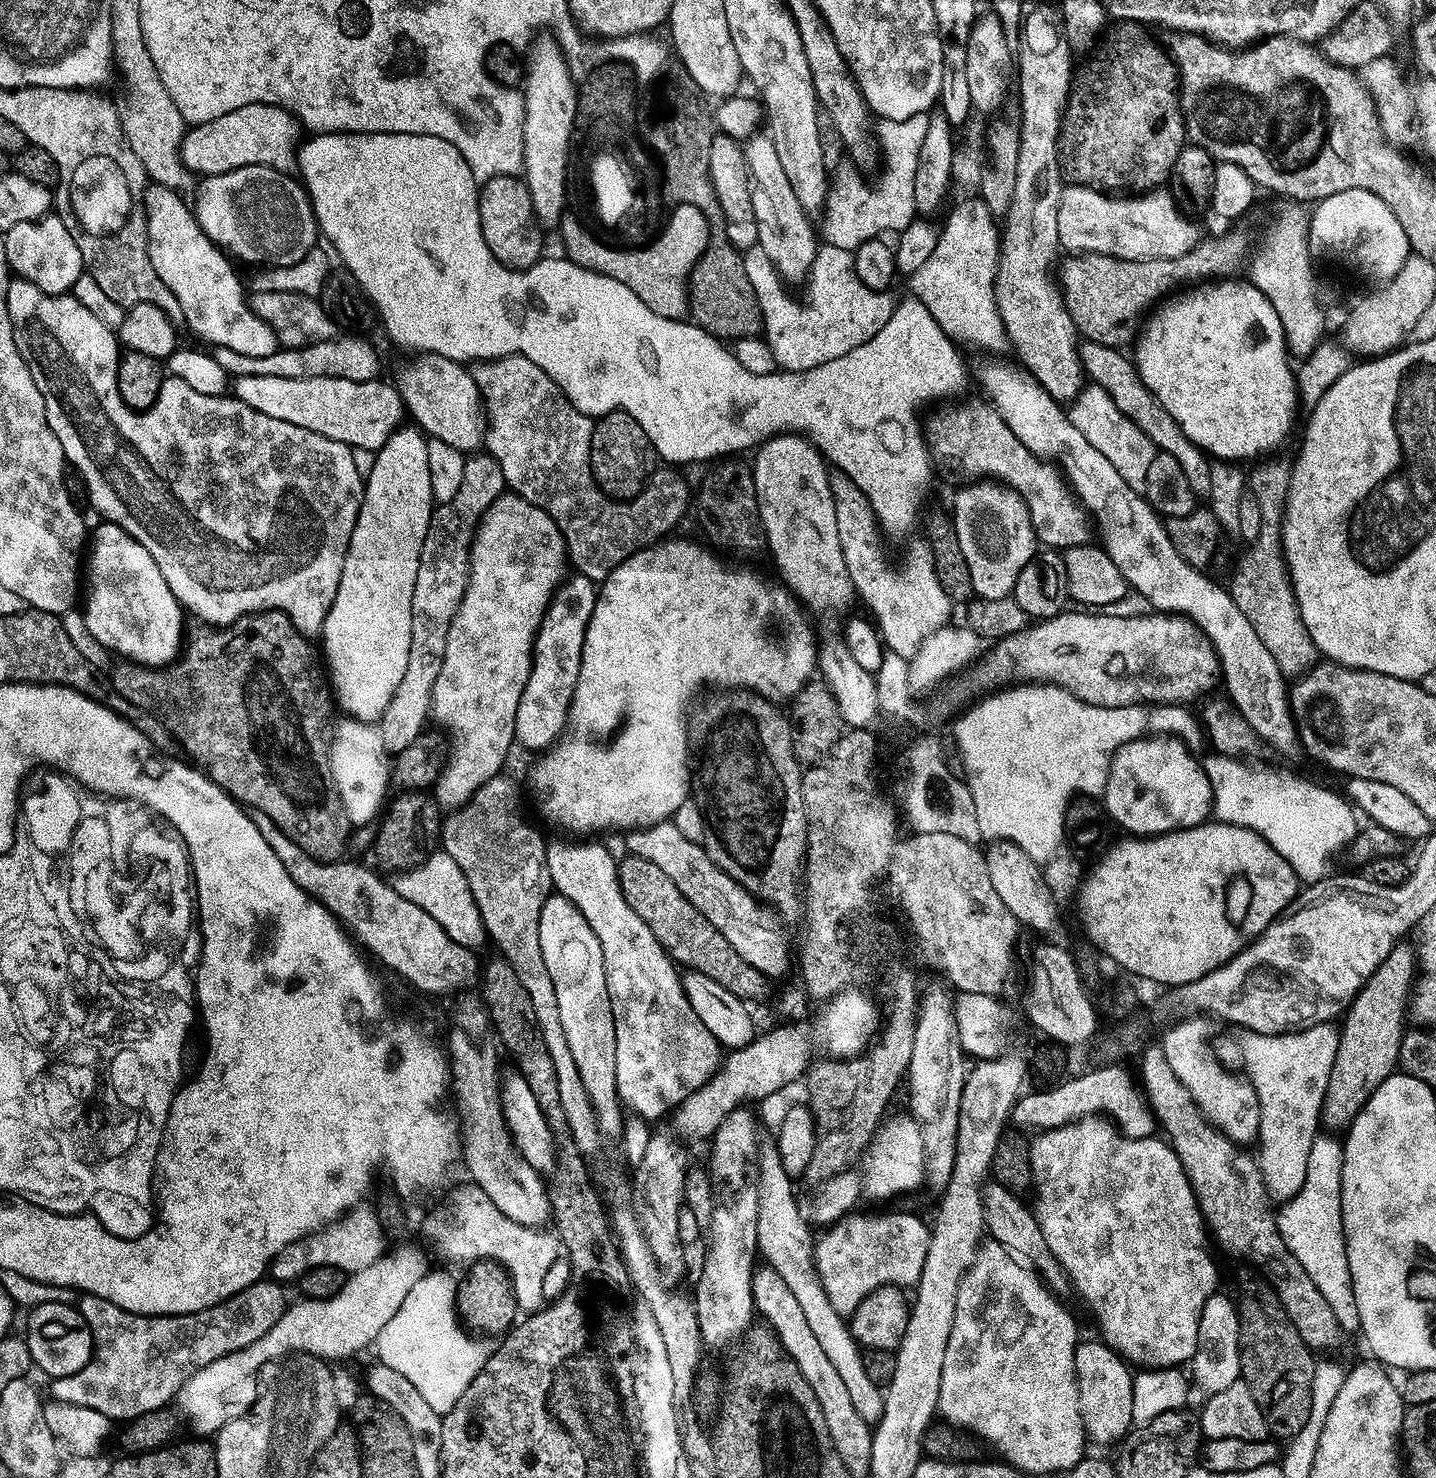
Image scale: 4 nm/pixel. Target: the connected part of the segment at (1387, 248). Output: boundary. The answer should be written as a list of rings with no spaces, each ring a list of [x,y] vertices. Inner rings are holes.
[[[1342,190],[1338,194],[1330,194],[1330,198],[1319,201],[1311,209],[1310,219],[1316,223],[1316,228],[1308,228],[1308,244],[1320,244],[1320,248],[1328,248],[1328,252],[1344,252],[1344,256],[1348,256],[1348,248],[1352,248],[1352,256],[1356,256],[1356,260],[1364,260],[1364,264],[1368,264],[1368,256],[1372,256],[1372,272],[1380,272],[1380,282],[1396,274],[1410,254],[1402,222],[1398,222],[1390,206],[1386,206],[1382,198],[1370,194],[1370,190]]]

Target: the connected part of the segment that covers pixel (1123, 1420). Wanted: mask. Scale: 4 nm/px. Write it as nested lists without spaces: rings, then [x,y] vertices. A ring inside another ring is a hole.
[[[1099,1339],[1088,1340],[1076,1345],[1076,1385],[1078,1386],[1078,1406],[1084,1423],[1084,1434],[1096,1444],[1119,1445],[1132,1431],[1133,1373],[1122,1359],[1121,1353]]]

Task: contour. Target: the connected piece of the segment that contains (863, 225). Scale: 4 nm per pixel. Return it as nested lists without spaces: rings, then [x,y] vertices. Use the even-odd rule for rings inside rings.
[[[927,115],[906,118],[905,121],[881,119],[875,125],[874,136],[878,141],[882,167],[876,184],[868,185],[859,171],[837,171],[831,177],[824,206],[819,217],[818,232],[823,243],[838,246],[852,253],[867,240],[883,237],[883,232],[899,234],[917,219],[914,204],[914,172],[917,169],[918,152],[926,136]],[[824,216],[824,217],[823,217]],[[824,235],[824,236],[823,236]]]

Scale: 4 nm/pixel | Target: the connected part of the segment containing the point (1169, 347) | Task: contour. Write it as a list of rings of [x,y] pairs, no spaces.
[[[1220,278],[1215,282],[1201,282],[1195,286],[1185,287],[1180,294],[1184,296],[1177,295],[1175,298],[1165,299],[1147,317],[1146,323],[1139,329],[1138,335],[1135,337],[1136,356],[1134,355],[1134,363],[1137,374],[1152,392],[1154,399],[1165,408],[1166,413],[1170,414],[1171,418],[1174,418],[1174,422],[1181,427],[1182,434],[1190,442],[1203,449],[1209,457],[1217,460],[1243,462],[1242,460],[1252,459],[1255,461],[1257,458],[1264,458],[1275,453],[1272,451],[1287,438],[1288,431],[1292,428],[1292,419],[1296,416],[1296,408],[1298,409],[1298,397],[1296,395],[1294,368],[1293,365],[1288,365],[1290,353],[1288,345],[1284,343],[1284,331],[1282,330],[1282,322],[1278,319],[1278,313],[1275,312],[1274,306],[1270,306],[1270,298],[1266,298],[1266,294],[1262,294],[1262,290],[1258,290],[1247,279],[1236,279],[1240,278]]]

